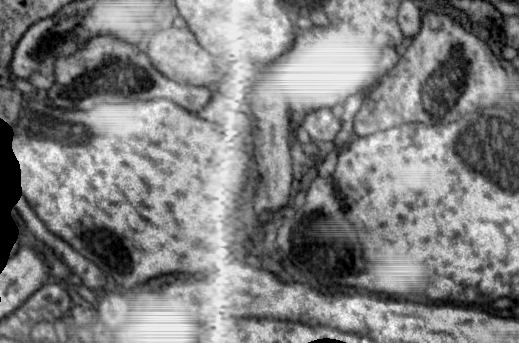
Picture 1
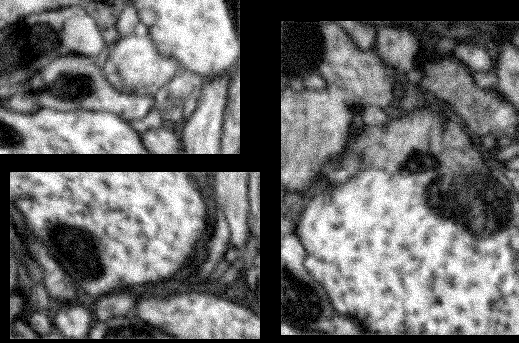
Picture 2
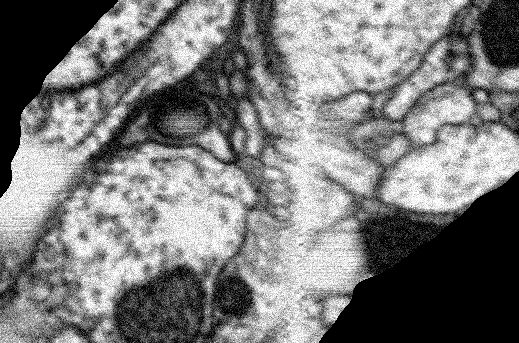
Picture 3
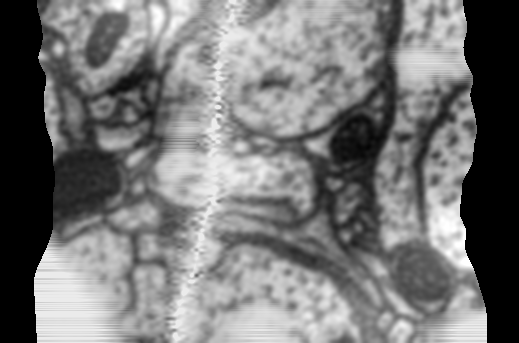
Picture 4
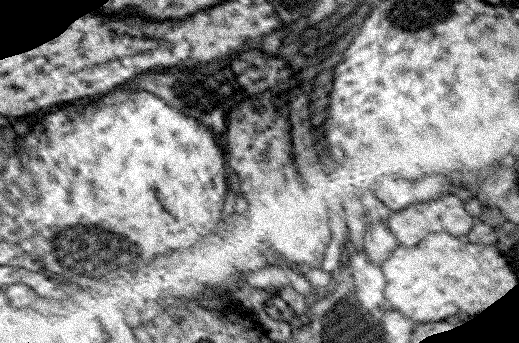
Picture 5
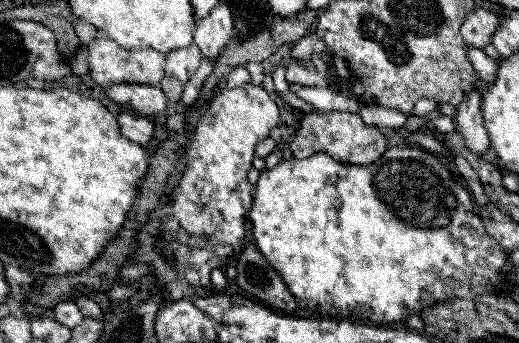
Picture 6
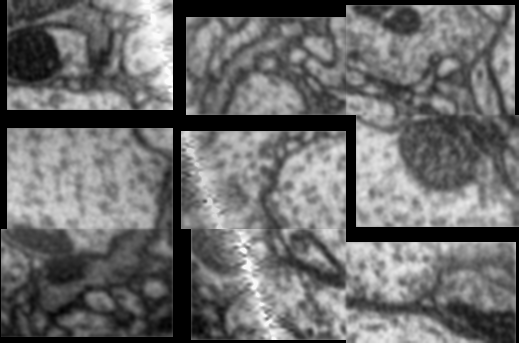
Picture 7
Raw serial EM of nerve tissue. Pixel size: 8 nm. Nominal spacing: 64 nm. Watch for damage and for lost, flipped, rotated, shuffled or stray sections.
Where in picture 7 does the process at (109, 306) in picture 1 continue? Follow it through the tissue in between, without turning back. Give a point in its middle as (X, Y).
(98, 300)

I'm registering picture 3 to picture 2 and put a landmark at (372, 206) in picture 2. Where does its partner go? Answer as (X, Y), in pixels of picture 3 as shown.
(217, 229)

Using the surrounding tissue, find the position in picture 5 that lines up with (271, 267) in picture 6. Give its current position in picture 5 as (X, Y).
(189, 108)

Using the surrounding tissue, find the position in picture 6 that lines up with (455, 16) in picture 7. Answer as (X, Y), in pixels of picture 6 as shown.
(442, 64)

